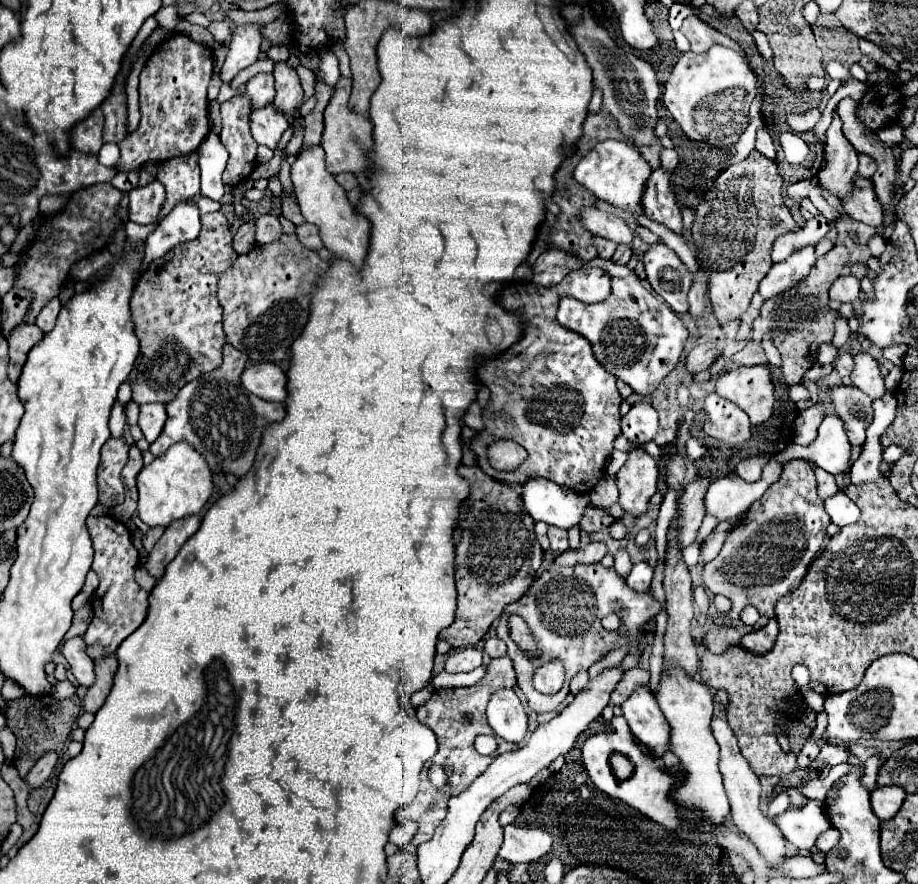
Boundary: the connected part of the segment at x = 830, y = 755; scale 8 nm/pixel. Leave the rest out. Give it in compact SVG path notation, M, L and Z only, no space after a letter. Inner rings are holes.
M827 743L821 747L821 753L817 755L817 761L811 763L805 771L809 775L809 779L817 777L819 771L825 767L825 765L837 765L837 763L845 763L847 759L851 757L851 749L847 745L835 745L835 743Z

